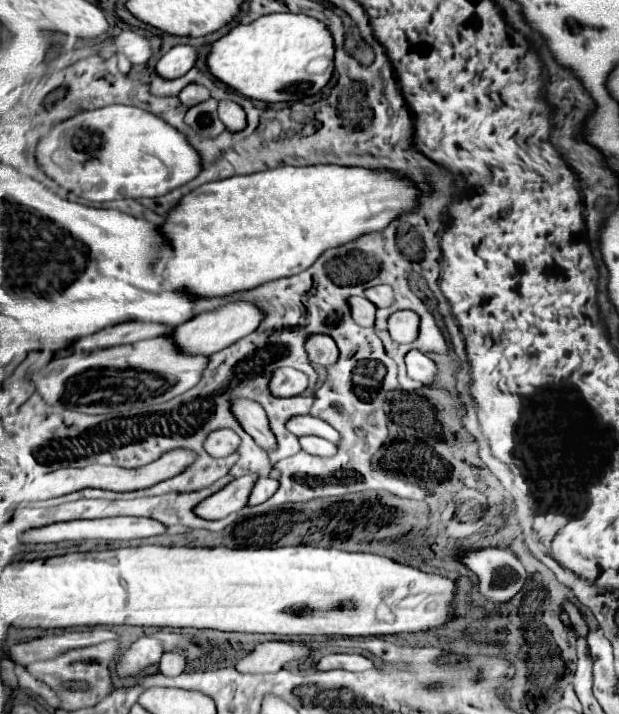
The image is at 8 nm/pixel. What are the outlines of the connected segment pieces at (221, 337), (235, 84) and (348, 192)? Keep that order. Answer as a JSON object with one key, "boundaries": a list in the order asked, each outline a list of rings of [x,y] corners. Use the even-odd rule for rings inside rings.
{"boundaries":[[[[235,302],[235,304],[227,304],[227,306],[221,306],[213,312],[205,312],[205,314],[199,314],[179,326],[175,326],[171,332],[163,334],[165,338],[175,338],[179,350],[187,350],[187,354],[215,354],[227,346],[231,346],[231,342],[237,342],[239,338],[251,334],[253,330],[257,330],[259,322],[263,318],[263,312],[257,310],[255,304],[249,304],[249,302]]],[[[267,14],[249,24],[233,26],[225,36],[211,42],[205,68],[215,80],[245,98],[261,102],[299,102],[305,96],[317,94],[329,82],[333,72],[333,54],[335,46],[323,22],[305,14]]],[[[333,164],[303,168],[279,166],[265,172],[209,182],[195,188],[187,198],[181,198],[179,206],[169,210],[165,222],[159,224],[159,232],[169,238],[173,252],[163,276],[171,290],[187,290],[189,294],[195,294],[195,298],[221,298],[231,296],[237,290],[253,290],[271,280],[307,270],[327,248],[337,248],[361,234],[387,228],[395,216],[413,210],[417,198],[417,186],[405,178],[393,176],[389,170],[375,172]]]]}

